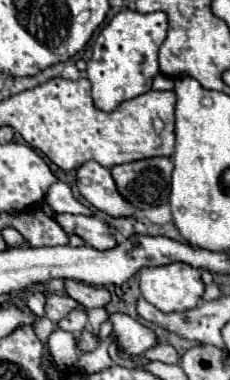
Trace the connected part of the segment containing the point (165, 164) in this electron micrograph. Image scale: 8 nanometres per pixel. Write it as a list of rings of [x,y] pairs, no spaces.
[[[167,157],[131,161],[111,169],[117,191],[137,209],[167,203],[171,191],[171,173],[173,161]]]

